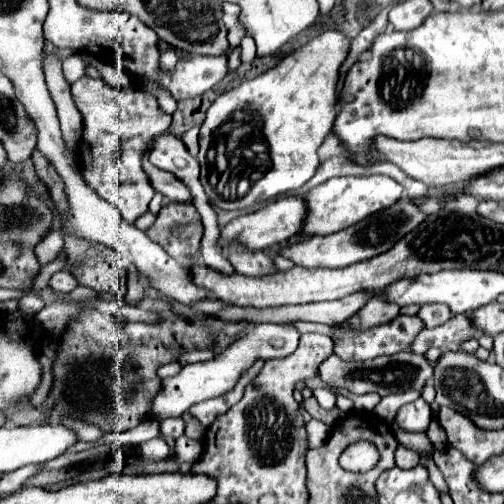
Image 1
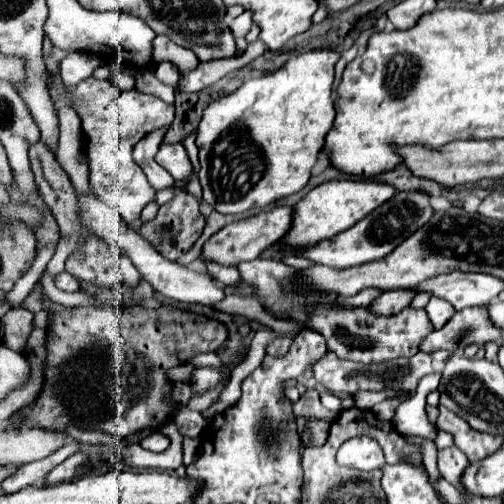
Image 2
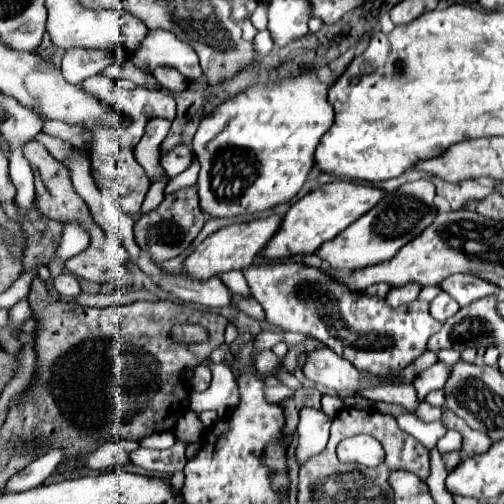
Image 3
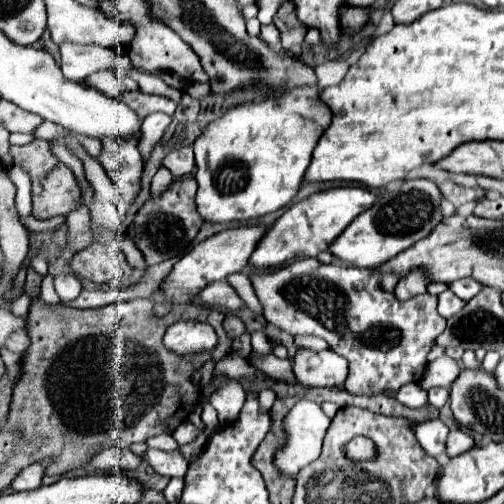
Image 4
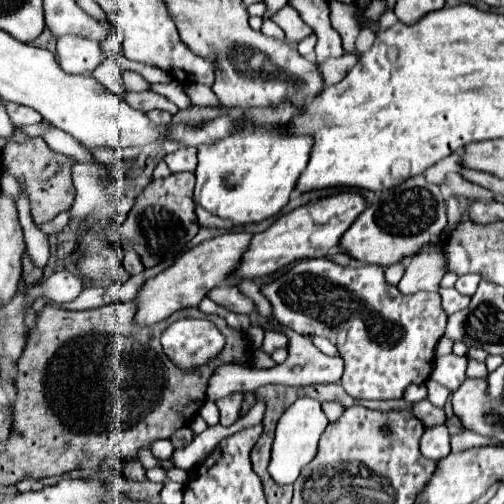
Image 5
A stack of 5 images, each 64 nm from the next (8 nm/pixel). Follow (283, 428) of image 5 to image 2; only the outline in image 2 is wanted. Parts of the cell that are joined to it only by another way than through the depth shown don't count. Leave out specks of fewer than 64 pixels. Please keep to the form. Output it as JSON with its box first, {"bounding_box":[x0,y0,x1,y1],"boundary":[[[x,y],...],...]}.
{"bounding_box":[308,418,330,446],"boundary":[[[308,418],[308,426],[312,430],[312,444],[314,446],[322,446],[326,442],[326,432],[330,428],[328,422],[324,420],[316,420],[316,418]]]}

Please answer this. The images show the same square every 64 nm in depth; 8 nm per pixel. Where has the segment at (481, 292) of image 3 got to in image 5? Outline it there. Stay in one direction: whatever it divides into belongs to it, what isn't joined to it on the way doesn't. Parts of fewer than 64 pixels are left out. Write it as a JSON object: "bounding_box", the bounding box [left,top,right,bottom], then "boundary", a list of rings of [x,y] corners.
{"bounding_box":[454,274,480,296],"boundary":[[[466,274],[466,276],[460,276],[460,278],[456,280],[454,288],[456,288],[460,294],[464,294],[464,296],[472,296],[472,294],[476,292],[476,288],[478,288],[478,282],[480,282],[480,276],[476,276],[476,274]]]}

